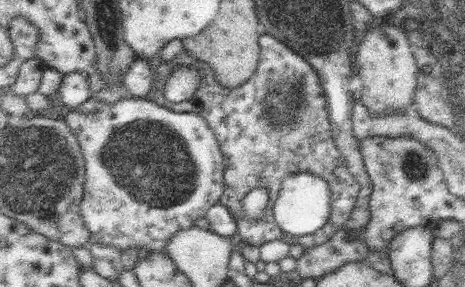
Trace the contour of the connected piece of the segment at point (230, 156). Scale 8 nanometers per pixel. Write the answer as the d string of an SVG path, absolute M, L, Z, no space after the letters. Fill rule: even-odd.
M264 34L261 65L257 73L242 86L228 88L220 84L214 68L187 49L176 60L162 61L158 74L160 75L156 78L153 92L156 102L162 102L162 106L168 106L175 111L200 113L217 132L227 167L226 190L221 203L232 209L244 241L262 246L276 239L286 239L292 244L304 245L307 249L338 241L338 236L348 228L357 208L362 185L350 171L349 163L334 137L329 95L326 94L321 74L309 59L289 44L280 42L276 36ZM182 66L202 68L204 80L192 99L175 103L166 96L166 86L170 74L174 74ZM303 171L317 174L330 181L334 193L334 209L330 222L322 230L299 237L291 235L280 226L274 210L286 177ZM254 188L266 188L272 194L266 218L254 220L249 218L244 210L244 200Z

